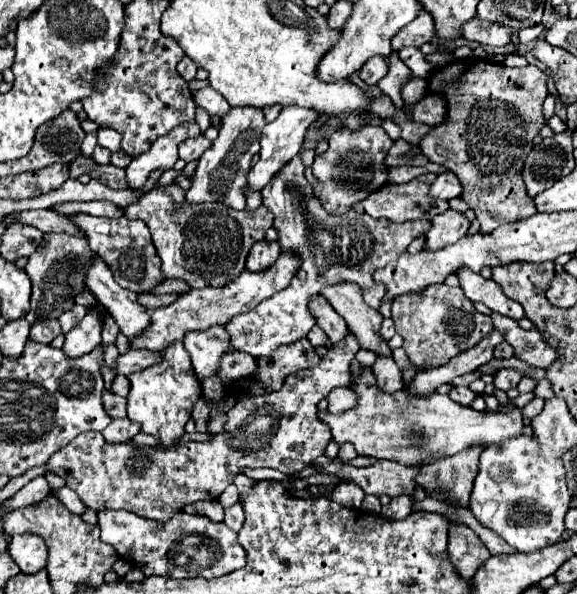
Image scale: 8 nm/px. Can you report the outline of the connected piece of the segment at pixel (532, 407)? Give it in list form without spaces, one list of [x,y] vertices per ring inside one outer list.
[[[534,397],[534,399],[532,399],[528,405],[524,405],[522,415],[524,415],[524,417],[528,417],[528,419],[532,419],[532,417],[536,417],[536,415],[542,411],[542,407],[544,407],[544,399]]]

